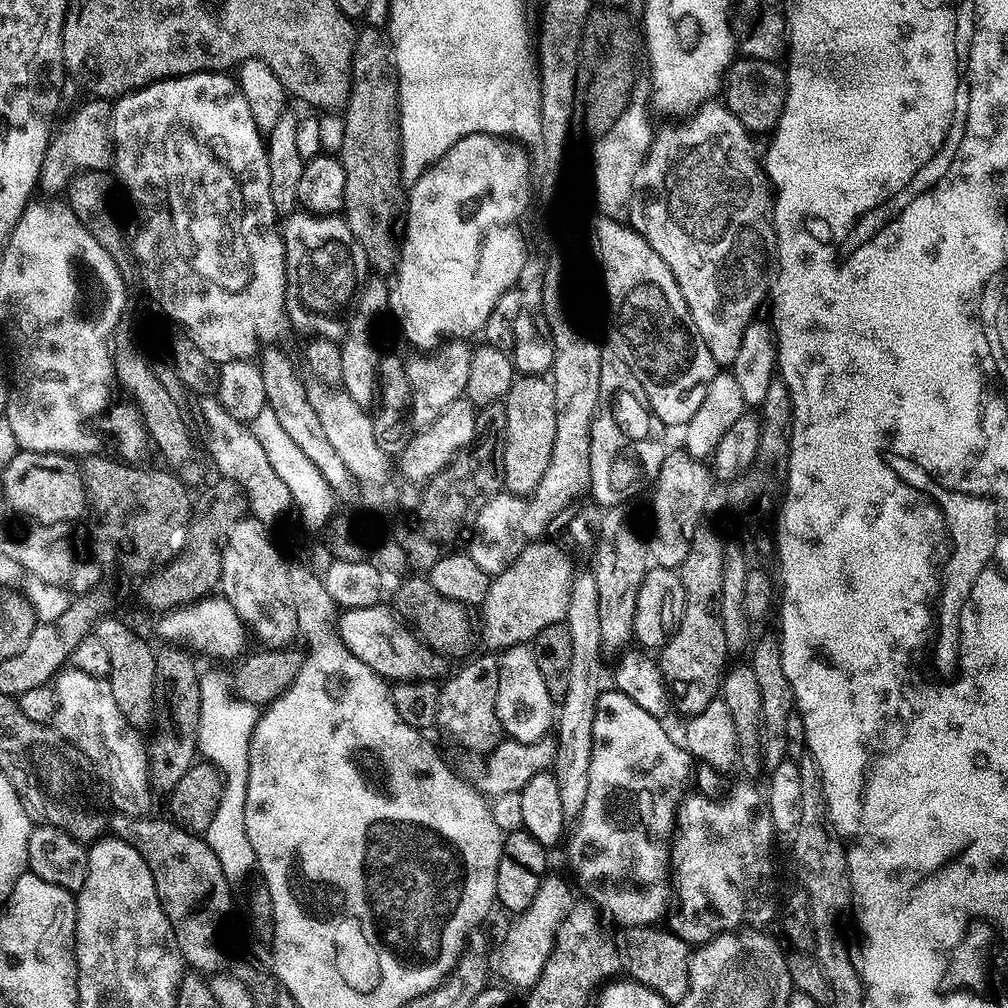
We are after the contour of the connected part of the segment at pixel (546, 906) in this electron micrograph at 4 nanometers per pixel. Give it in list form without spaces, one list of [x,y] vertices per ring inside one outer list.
[[[544,876],[531,904],[515,917],[516,922],[509,925],[505,940],[498,948],[500,974],[511,989],[531,991],[553,950],[556,930],[575,902],[569,886],[560,877]]]

